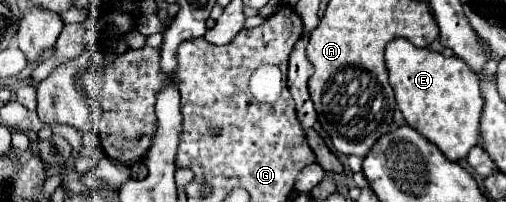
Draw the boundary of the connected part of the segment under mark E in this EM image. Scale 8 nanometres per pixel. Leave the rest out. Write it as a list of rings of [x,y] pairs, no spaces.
[[[395,38],[385,48],[389,84],[407,124],[431,140],[451,162],[467,158],[479,140],[479,118],[483,98],[479,78],[457,56],[445,58],[429,48],[417,48],[405,38]]]

